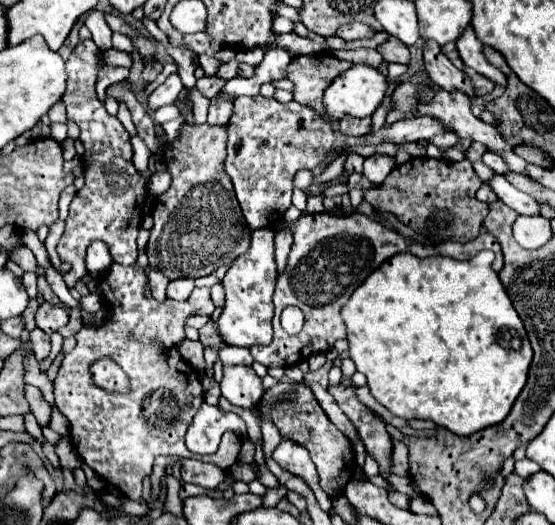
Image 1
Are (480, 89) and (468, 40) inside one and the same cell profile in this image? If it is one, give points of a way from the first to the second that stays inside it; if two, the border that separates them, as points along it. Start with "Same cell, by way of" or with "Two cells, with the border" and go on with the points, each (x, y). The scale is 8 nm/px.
Two cells, with the border (464, 66), (471, 67), (471, 69), (474, 69), (483, 77), (489, 79), (489, 81), (492, 81), (496, 86)

